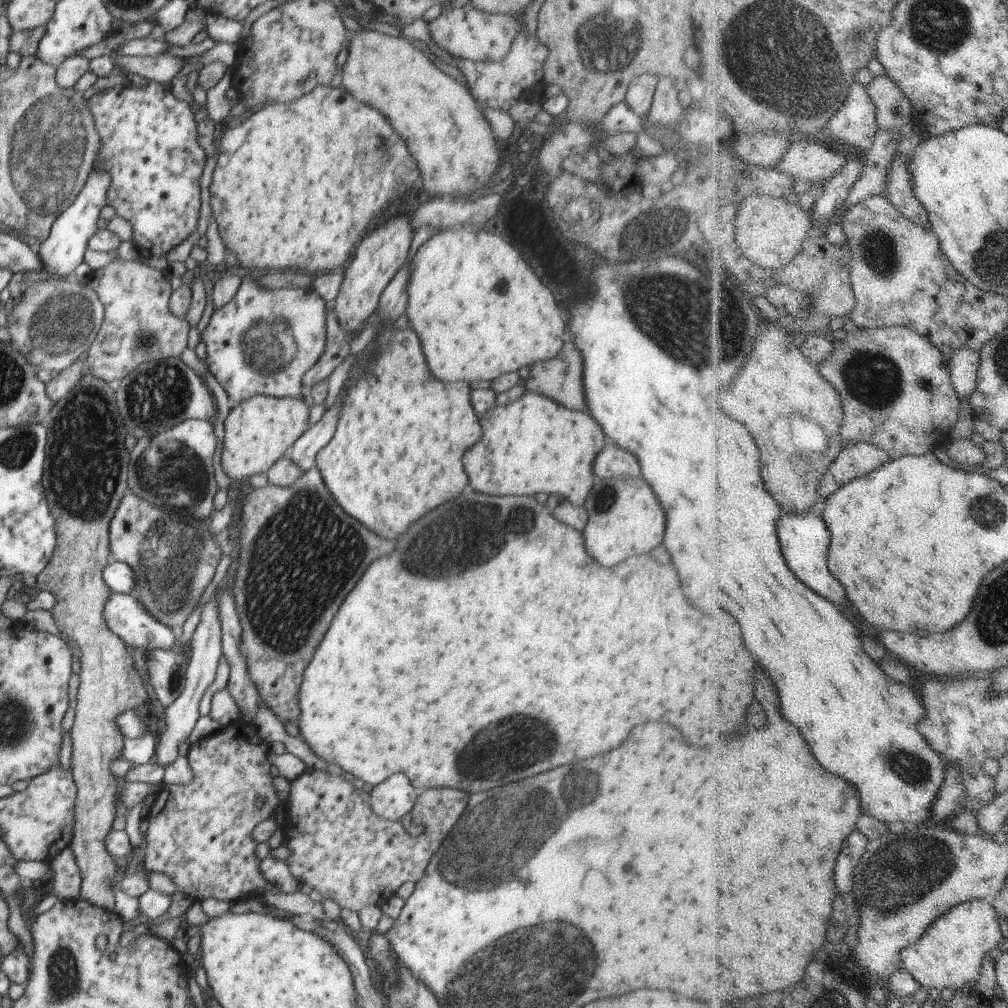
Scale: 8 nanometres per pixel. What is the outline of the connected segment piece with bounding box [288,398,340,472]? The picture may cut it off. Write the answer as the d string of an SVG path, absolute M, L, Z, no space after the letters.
M340 399L322 413L316 424L309 426L290 447L288 456L304 471L316 467L316 455L334 436L340 414Z

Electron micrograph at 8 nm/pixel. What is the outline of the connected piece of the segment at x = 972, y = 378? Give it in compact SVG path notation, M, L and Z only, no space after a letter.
M961 348L953 354L953 379L963 402L965 398L972 398L978 388L979 372L983 363L981 354L981 351L973 348Z

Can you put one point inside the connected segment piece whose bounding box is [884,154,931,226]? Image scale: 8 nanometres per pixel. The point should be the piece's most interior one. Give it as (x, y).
(900, 190)

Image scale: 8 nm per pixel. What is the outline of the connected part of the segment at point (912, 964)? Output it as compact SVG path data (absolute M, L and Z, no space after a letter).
M977 900L941 916L922 940L904 952L904 966L924 987L934 991L944 988L964 988L980 980L986 956L997 947L1007 946L1002 932L1002 920L992 900Z

